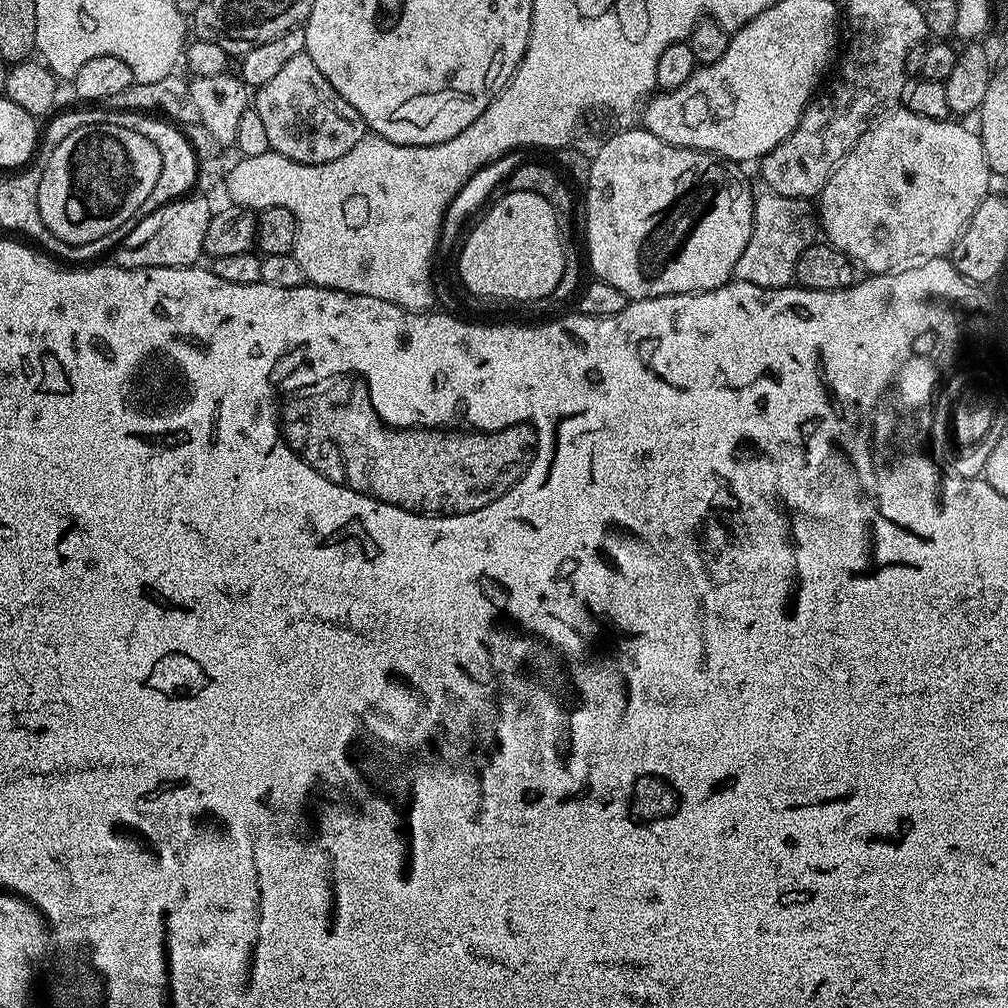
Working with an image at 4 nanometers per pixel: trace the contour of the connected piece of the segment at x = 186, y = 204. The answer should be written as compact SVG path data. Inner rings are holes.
M185 194L179 200L171 200L169 204L162 205L150 215L139 217L125 231L123 242L116 245L115 264L119 268L193 267L199 261L196 259L204 256L206 226L210 226L214 211L213 205L208 205L206 197L196 195Z

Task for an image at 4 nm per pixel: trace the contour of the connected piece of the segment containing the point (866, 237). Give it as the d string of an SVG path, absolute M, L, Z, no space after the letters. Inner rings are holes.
M900 106L887 114L881 115L869 128L861 134L858 142L846 153L840 165L830 174L826 186L820 191L818 197L818 224L826 235L827 243L834 245L838 250L848 253L861 269L868 274L879 274L890 272L907 265L909 262L919 260L934 260L944 258L949 255L952 247L958 242L963 234L971 216L978 209L978 206L989 195L988 179L990 173L986 154L982 150L982 142L975 131L963 128L960 124L955 124L955 119L935 120L934 118L923 117L922 114L909 111L907 107Z

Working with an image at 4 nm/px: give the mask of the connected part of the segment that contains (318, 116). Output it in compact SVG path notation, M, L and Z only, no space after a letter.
M305 51L294 54L294 58L290 58L290 62L286 62L286 66L282 66L282 70L278 70L278 74L266 82L266 86L255 89L254 106L262 117L266 135L270 137L271 151L299 164L334 162L334 158L342 158L342 154L354 150L354 146L358 146L366 135L362 114L358 114L358 110L354 110L354 106L350 106L350 102L346 102L346 98L342 98L342 94L338 94L330 82L326 82L326 74L314 66L314 58L310 58Z

